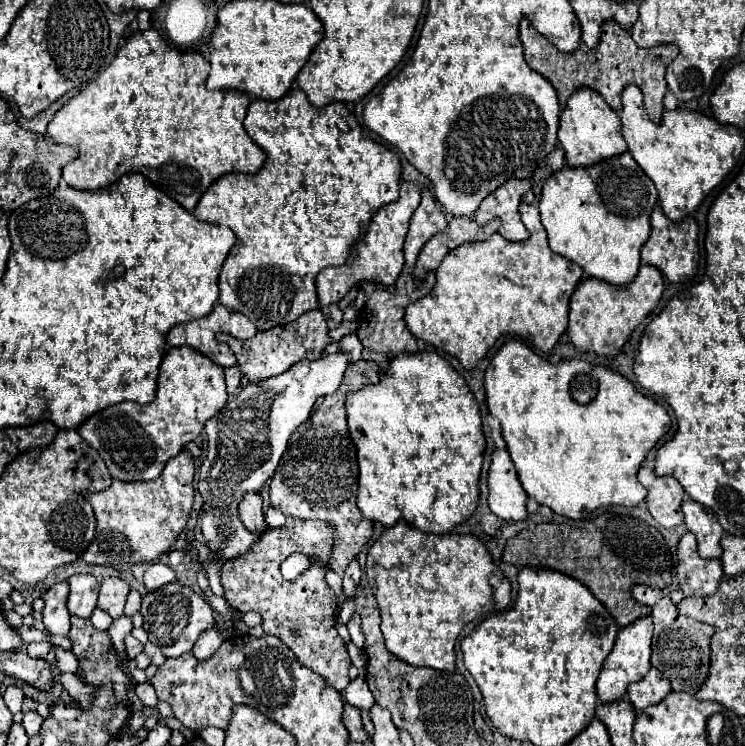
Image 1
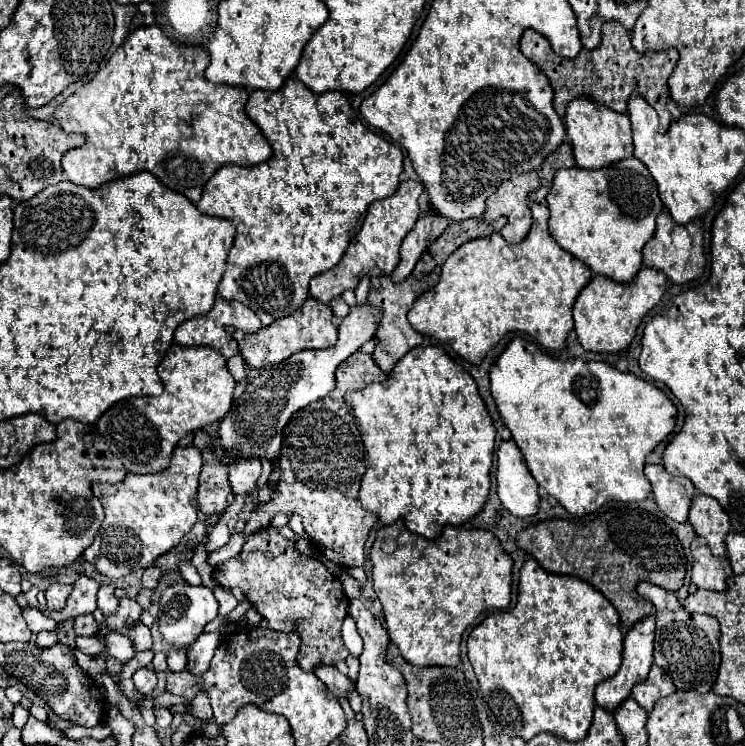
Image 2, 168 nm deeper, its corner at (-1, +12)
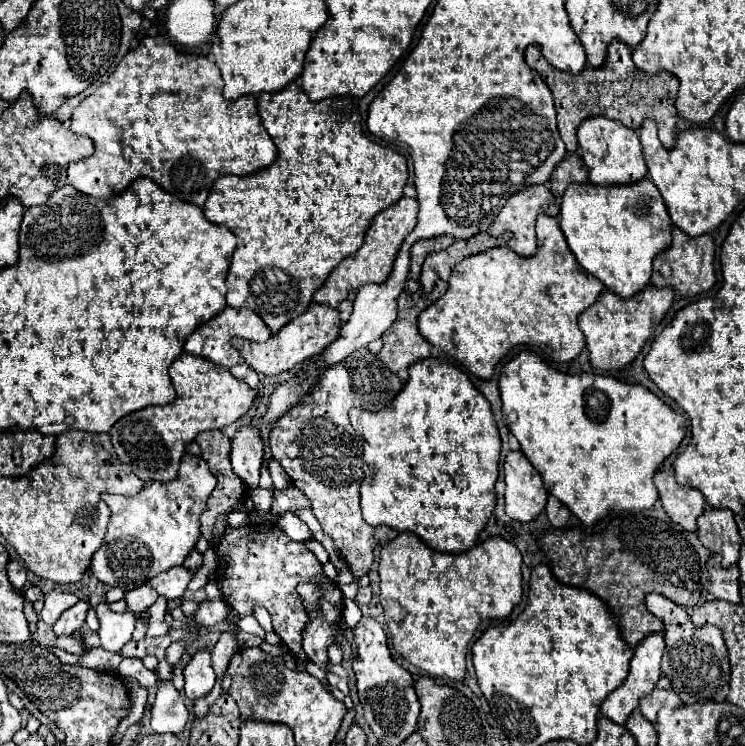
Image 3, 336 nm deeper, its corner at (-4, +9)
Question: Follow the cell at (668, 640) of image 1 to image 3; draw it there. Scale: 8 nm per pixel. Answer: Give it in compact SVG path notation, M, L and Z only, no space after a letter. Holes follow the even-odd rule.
M647 595L647 609L665 625L665 643L667 651L663 655L663 673L671 679L675 693L685 705L693 703L723 703L729 693L729 655L721 631L715 625L695 627L691 617L683 607L663 599L661 595Z

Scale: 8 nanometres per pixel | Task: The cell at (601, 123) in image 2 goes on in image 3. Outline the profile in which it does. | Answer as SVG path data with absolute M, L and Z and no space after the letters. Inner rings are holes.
M591 117L579 125L579 155L589 169L589 181L593 185L621 185L635 183L647 177L647 165L641 149L639 135L619 121L607 117Z

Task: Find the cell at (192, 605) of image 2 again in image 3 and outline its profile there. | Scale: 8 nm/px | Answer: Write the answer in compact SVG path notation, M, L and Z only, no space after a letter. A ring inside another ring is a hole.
M223 599L221 601L203 601L195 613L195 619L197 619L197 625L213 627L217 623L225 623L229 619L229 611L231 609L227 607L227 603Z

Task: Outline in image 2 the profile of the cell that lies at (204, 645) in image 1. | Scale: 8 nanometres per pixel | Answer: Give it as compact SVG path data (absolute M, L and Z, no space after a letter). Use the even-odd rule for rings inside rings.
M202 632L196 638L196 642L188 648L188 668L192 668L192 672L204 672L218 644L220 644L220 632Z

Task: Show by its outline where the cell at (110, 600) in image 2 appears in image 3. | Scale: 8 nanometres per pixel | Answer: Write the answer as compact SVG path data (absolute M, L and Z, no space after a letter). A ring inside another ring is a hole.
M107 603L97 605L99 617L99 639L101 647L107 651L119 651L135 629L135 617L131 613L113 613Z

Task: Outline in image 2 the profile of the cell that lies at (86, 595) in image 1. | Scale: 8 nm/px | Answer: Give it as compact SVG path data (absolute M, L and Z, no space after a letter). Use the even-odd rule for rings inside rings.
M78 576L74 582L74 590L68 596L66 608L62 612L52 612L52 618L56 622L64 622L64 620L72 620L80 614L88 614L96 610L96 592L98 592L100 584L88 576Z

